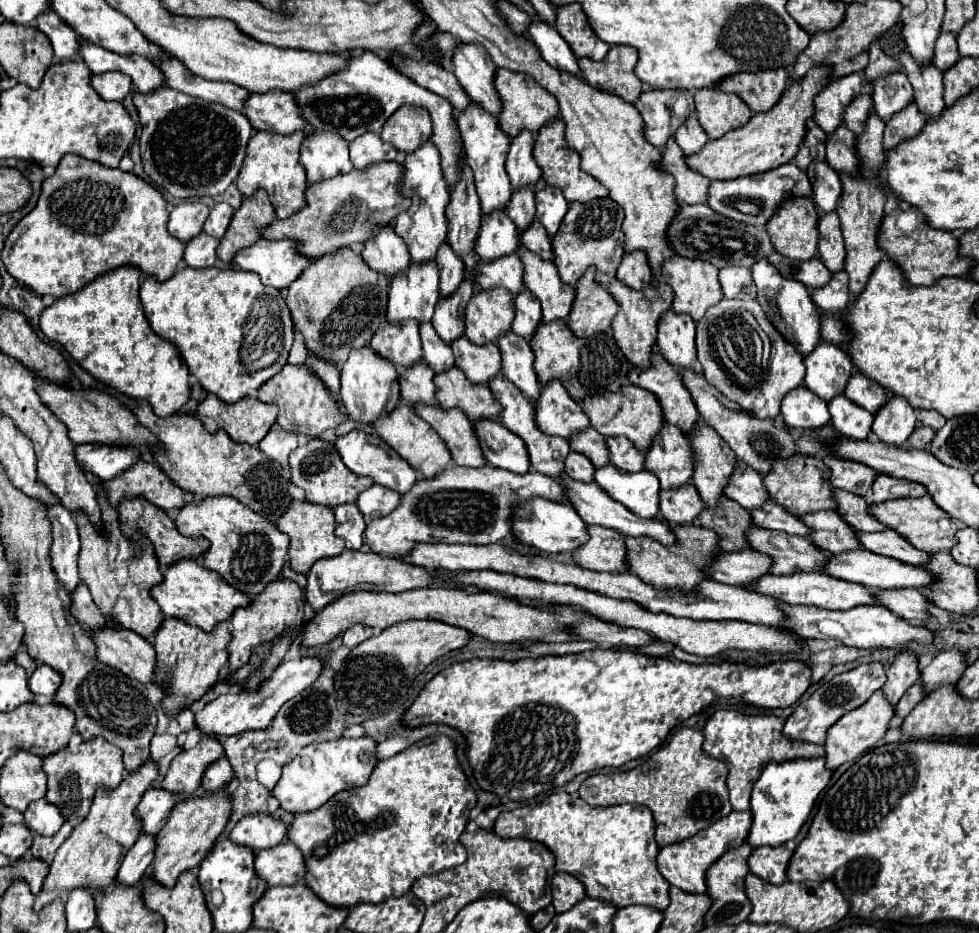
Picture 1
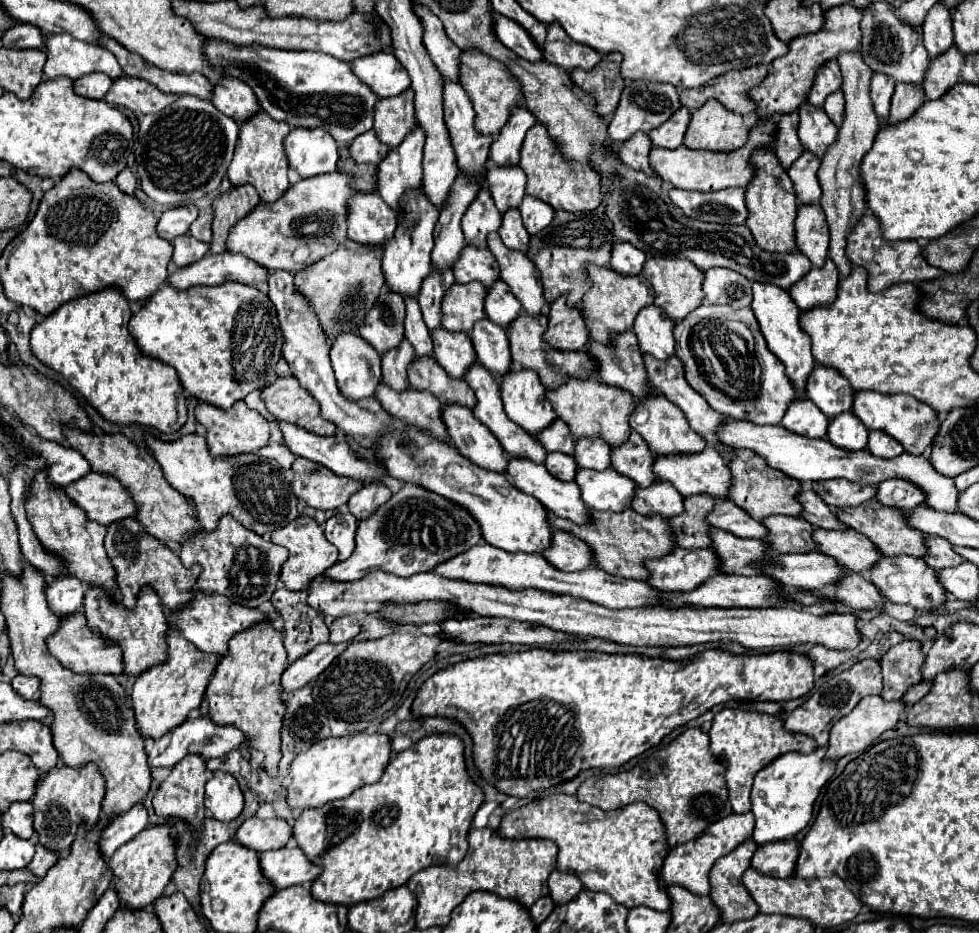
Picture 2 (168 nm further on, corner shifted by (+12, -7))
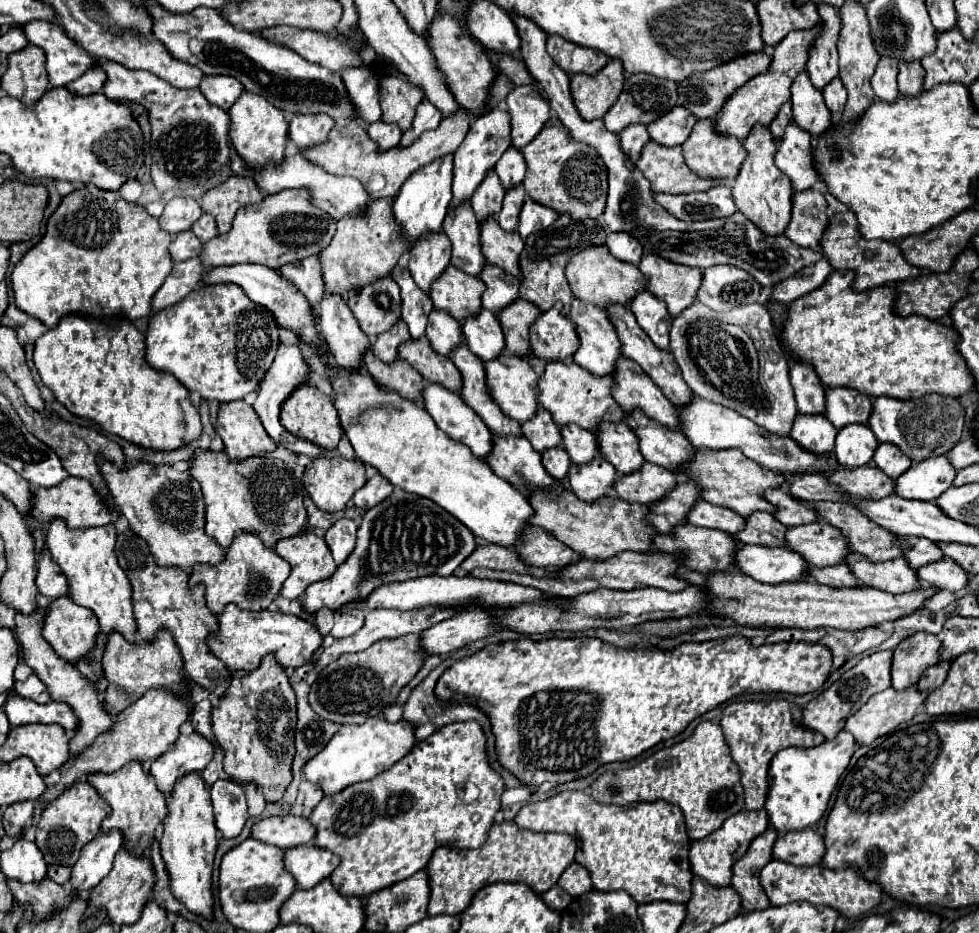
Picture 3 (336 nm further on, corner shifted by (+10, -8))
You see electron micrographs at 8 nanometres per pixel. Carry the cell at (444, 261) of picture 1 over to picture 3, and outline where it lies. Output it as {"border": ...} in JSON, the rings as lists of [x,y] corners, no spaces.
{"border":[[[492,109],[488,115],[480,115],[476,119],[464,139],[464,143],[454,153],[454,181],[452,181],[452,203],[450,207],[462,203],[464,199],[470,199],[476,187],[482,183],[488,169],[496,165],[496,161],[502,157],[502,153],[510,147],[510,123],[508,123],[508,111],[504,109]]]}

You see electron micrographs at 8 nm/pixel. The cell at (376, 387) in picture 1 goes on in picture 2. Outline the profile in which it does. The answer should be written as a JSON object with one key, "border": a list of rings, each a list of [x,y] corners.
{"border":[[[340,334],[330,350],[330,360],[332,360],[332,368],[336,372],[336,384],[338,390],[344,398],[350,400],[362,400],[362,398],[372,398],[376,392],[376,386],[382,382],[382,358],[378,356],[378,352],[366,344],[366,340],[362,340],[356,334]]]}

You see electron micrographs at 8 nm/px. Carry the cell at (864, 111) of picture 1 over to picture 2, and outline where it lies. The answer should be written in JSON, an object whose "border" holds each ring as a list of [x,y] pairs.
{"border":[[[836,92],[836,94],[830,94],[824,102],[824,112],[830,116],[830,120],[840,126],[842,124],[842,118],[844,118],[844,94],[842,92]]]}

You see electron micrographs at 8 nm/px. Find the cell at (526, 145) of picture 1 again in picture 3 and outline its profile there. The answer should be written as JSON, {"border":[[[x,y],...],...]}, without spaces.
{"border":[[[536,81],[532,85],[514,87],[506,97],[506,105],[512,115],[512,145],[522,149],[550,119],[550,105]]]}

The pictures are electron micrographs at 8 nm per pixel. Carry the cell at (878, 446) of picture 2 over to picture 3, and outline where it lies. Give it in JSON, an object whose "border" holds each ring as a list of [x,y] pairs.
{"border":[[[888,443],[878,445],[876,455],[874,455],[874,463],[876,463],[878,469],[882,469],[892,479],[898,479],[912,465],[908,455],[904,455],[898,447],[892,447]]]}

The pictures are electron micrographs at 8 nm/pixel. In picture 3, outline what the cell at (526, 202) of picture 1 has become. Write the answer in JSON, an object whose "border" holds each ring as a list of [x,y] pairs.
{"border":[[[510,147],[500,157],[500,161],[496,163],[494,169],[496,169],[504,189],[510,189],[510,187],[522,183],[522,179],[526,175],[526,161],[522,157],[522,151],[516,151],[516,147]]]}

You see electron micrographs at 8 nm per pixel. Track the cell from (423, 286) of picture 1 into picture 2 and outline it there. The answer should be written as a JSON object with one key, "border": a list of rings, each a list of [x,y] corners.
{"border":[[[408,192],[402,198],[402,208],[404,208],[404,220],[396,228],[394,238],[384,246],[384,256],[382,256],[382,272],[384,272],[384,282],[386,288],[394,294],[400,294],[402,298],[416,298],[422,282],[428,278],[432,272],[430,266],[430,252],[434,246],[434,224],[438,220],[438,210],[426,202],[424,192]]]}

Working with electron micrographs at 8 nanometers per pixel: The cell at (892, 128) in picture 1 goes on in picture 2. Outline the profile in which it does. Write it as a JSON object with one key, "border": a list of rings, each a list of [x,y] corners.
{"border":[[[896,84],[896,92],[892,96],[892,108],[886,124],[892,126],[892,124],[900,124],[902,120],[908,120],[922,104],[924,104],[924,90],[920,86]]]}

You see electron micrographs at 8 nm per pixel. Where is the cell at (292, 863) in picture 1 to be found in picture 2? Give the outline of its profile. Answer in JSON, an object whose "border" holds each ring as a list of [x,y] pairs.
{"border":[[[290,844],[280,850],[262,852],[260,868],[274,886],[274,890],[282,890],[294,884],[306,884],[308,880],[312,882],[320,874],[320,868],[308,862],[308,858],[298,846]]]}

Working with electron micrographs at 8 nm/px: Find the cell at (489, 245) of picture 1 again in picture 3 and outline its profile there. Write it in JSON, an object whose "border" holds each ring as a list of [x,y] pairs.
{"border":[[[494,169],[488,171],[488,175],[484,177],[484,183],[480,183],[480,187],[476,189],[476,195],[472,195],[472,209],[478,221],[498,215],[504,195],[506,191],[500,187],[500,179],[496,171]]]}

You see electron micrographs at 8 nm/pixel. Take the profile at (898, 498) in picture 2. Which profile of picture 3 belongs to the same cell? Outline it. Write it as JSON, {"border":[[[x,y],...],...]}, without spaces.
{"border":[[[940,455],[940,459],[928,459],[924,463],[912,463],[912,467],[896,479],[896,495],[904,499],[934,501],[952,487],[954,477],[956,469],[948,463],[948,455]]]}

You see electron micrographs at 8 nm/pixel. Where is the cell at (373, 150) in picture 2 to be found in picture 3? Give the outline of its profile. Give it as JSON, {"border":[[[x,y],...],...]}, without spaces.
{"border":[[[376,121],[376,123],[368,125],[368,135],[370,135],[372,141],[378,143],[380,151],[386,151],[386,149],[392,149],[392,147],[396,147],[400,143],[402,131],[394,123]]]}

